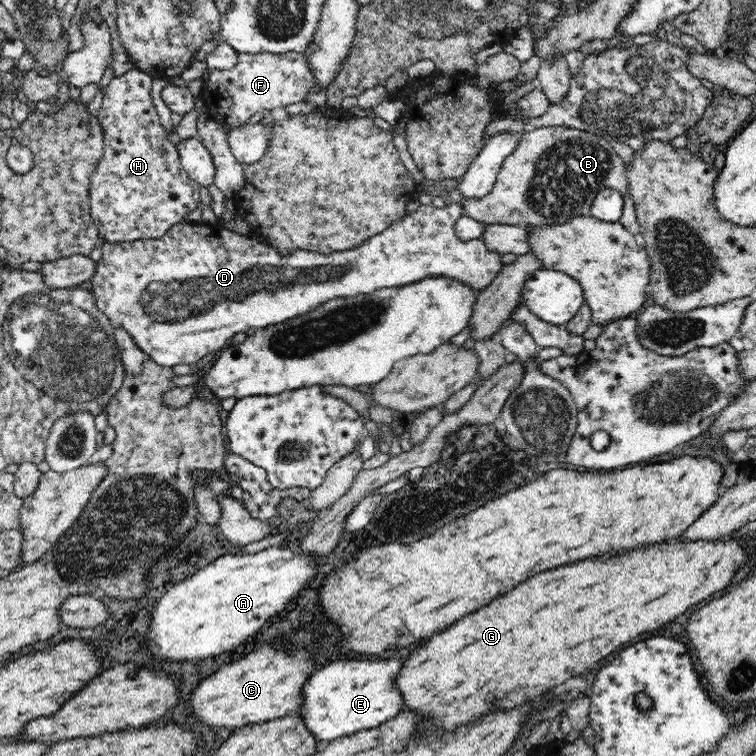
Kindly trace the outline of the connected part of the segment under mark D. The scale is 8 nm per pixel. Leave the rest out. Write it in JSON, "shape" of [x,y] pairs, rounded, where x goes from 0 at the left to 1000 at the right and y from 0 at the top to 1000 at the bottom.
{"shape":[[[593,265],[575,267],[570,271],[557,271],[556,275],[545,282],[538,283],[534,288],[520,294],[508,307],[500,308],[497,312],[483,317],[476,325],[460,329],[437,332],[437,336],[426,336],[421,332],[413,333],[407,331],[392,331],[384,336],[370,336],[362,327],[347,320],[343,315],[335,312],[320,311],[290,298],[287,295],[279,298],[266,292],[259,295],[247,291],[231,296],[222,303],[217,312],[208,316],[185,316],[167,320],[140,320],[135,324],[135,339],[128,347],[128,358],[120,368],[116,378],[124,388],[128,397],[128,406],[146,422],[151,433],[163,431],[171,437],[175,447],[184,455],[184,459],[200,474],[206,481],[214,485],[231,485],[233,483],[253,483],[261,480],[265,475],[275,468],[284,468],[299,459],[299,454],[316,439],[324,439],[325,435],[335,434],[337,437],[360,431],[361,429],[377,427],[380,423],[403,417],[405,414],[418,410],[426,402],[439,396],[456,396],[474,390],[488,390],[500,382],[533,380],[569,366],[587,366],[601,372],[614,374],[632,389],[642,385],[652,370],[659,365],[664,353],[669,352],[665,345],[664,336],[655,331],[648,331],[636,315],[624,315],[624,317],[611,317],[602,303],[603,291],[608,282],[608,269],[601,269]]]}

